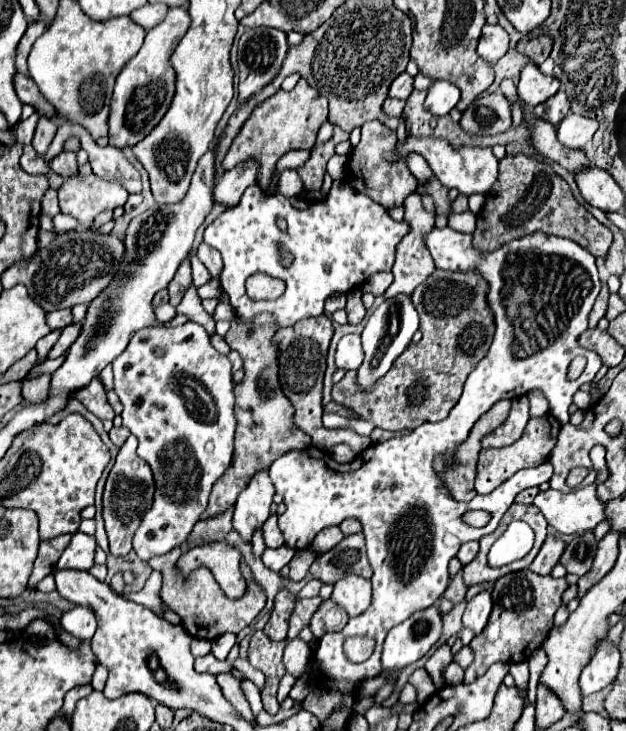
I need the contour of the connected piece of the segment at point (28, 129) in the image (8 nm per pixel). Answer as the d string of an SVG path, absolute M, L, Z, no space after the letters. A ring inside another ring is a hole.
M31 115L29 119L19 121L19 123L11 129L11 133L13 133L15 139L17 139L17 143L21 143L21 145L29 145L29 143L31 143L33 133L35 133L35 125L37 125L37 119L39 119L39 115Z

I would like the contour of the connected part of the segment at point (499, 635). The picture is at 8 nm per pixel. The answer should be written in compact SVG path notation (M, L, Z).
M529 569L503 575L495 581L493 587L493 611L487 627L475 635L471 641L471 649L475 653L475 661L465 669L465 681L471 683L477 677L485 675L485 671L501 661L501 663L521 663L527 661L529 655L539 649L553 627L553 615L561 607L563 591L569 587L565 579L541 577Z

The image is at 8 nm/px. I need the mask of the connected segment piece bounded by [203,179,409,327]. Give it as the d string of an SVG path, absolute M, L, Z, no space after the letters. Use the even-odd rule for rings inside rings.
M335 179L329 193L331 195L325 201L311 203L307 199L283 197L279 193L269 195L269 193L263 193L263 189L259 185L251 185L243 193L237 207L231 207L231 211L223 211L205 229L203 241L207 245L215 247L223 257L223 271L219 275L221 287L229 295L231 307L235 309L235 313L245 323L251 323L253 315L257 315L259 311L267 311L267 313L275 315L279 321L279 327L289 327L289 325L293 325L305 317L319 317L323 313L325 299L331 297L333 293L347 293L347 291L359 287L363 281L367 281L367 277L371 273L391 271L394 264L394 249L401 239L407 235L409 225L405 221L401 221L401 223L393 221L379 203L371 201L363 193L355 193L355 189L349 183L345 183L345 179ZM279 217L283 217L287 221L287 231L281 231L275 225L275 219L279 219ZM275 243L293 253L295 261L291 267L275 271ZM257 271L283 279L287 285L283 297L279 297L277 301L253 301L253 299L249 299L245 293L245 279L249 275L255 275Z

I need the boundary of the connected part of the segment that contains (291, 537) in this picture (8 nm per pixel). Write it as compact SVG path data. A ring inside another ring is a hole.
M435 227L425 237L425 245L437 269L473 271L489 285L487 303L495 319L495 337L487 355L469 373L459 403L443 421L425 423L403 437L377 443L371 447L369 459L359 455L353 463L337 465L329 453L309 447L291 451L269 467L275 489L283 495L287 507L277 519L287 547L307 549L321 529L339 525L347 517L355 517L363 525L367 555L373 567L371 607L349 619L341 633L325 633L313 653L327 679L347 679L355 685L361 679L381 675L381 649L389 629L403 623L415 611L431 607L443 595L449 583L449 561L457 555L459 547L493 533L517 493L539 487L553 475L553 465L547 461L541 467L519 471L489 495L477 495L471 503L459 503L433 471L433 459L437 455L453 457L455 447L467 439L471 427L483 413L497 401L525 395L531 389L541 389L549 401L551 415L561 423L569 423L567 409L575 391L583 383L589 383L601 369L599 355L577 343L579 335L587 331L587 317L601 289L595 257L587 249L575 241L539 231L491 253L481 253L471 245L471 235L451 227ZM577 355L587 357L587 367L577 381L569 381L567 367ZM471 509L489 511L491 521L481 529L467 525L463 515ZM353 635L367 635L377 643L373 655L359 665L351 663L343 653L345 637Z

